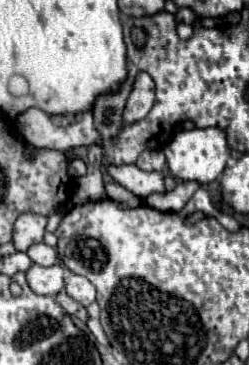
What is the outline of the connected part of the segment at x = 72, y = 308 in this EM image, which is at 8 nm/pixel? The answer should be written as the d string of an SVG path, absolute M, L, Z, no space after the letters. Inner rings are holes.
M61 290L61 292L57 294L57 302L59 302L59 306L61 306L69 316L77 316L77 318L79 318L79 320L83 320L83 322L87 322L87 320L89 320L87 308L85 308L83 304L75 302L73 298L69 298L65 290Z

